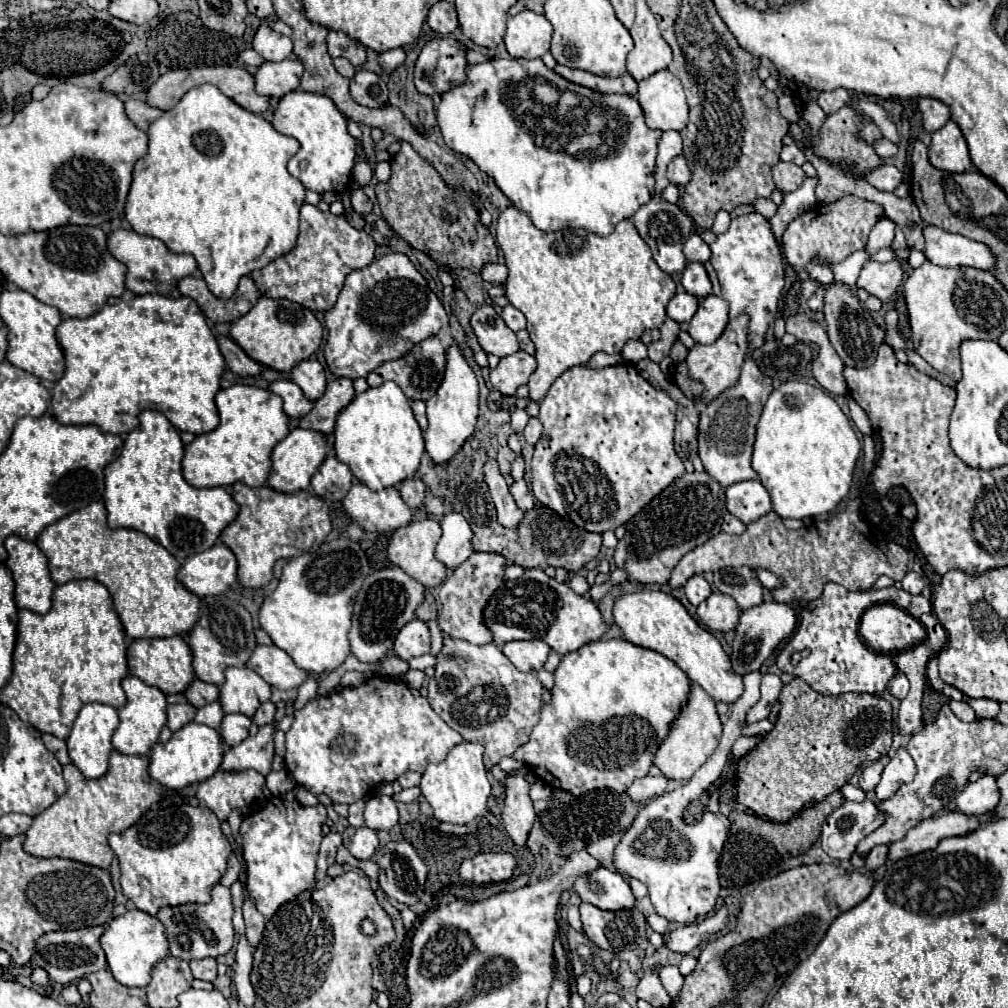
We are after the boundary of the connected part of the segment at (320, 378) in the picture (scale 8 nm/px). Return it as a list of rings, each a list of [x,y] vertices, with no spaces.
[[[305,359],[297,367],[293,367],[291,379],[303,389],[305,397],[311,401],[317,401],[325,393],[325,387],[327,387],[325,369],[317,359]]]

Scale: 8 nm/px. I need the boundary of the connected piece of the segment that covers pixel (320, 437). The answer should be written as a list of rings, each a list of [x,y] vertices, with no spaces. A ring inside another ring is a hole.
[[[295,427],[273,449],[273,467],[271,467],[271,475],[269,475],[269,485],[275,491],[281,491],[281,493],[295,493],[295,491],[301,491],[301,489],[309,489],[311,477],[319,469],[323,459],[327,457],[327,451],[329,451],[329,445],[327,445],[327,435],[325,433]]]

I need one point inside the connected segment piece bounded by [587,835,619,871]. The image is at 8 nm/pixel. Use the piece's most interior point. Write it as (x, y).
(603, 850)

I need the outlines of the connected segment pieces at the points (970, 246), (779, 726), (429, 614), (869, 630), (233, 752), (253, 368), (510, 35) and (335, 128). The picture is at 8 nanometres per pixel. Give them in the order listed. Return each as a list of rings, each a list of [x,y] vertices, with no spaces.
[[[927,225],[923,235],[927,241],[925,255],[935,265],[973,267],[979,271],[995,271],[997,269],[997,257],[985,243],[967,239],[963,235],[947,233],[935,225]]]
[[[793,679],[781,691],[781,711],[771,733],[739,759],[737,801],[769,821],[789,821],[813,801],[841,789],[861,763],[889,753],[893,743],[891,703],[879,695],[823,695]]]
[[[427,593],[423,605],[419,605],[419,609],[417,609],[415,615],[417,615],[417,619],[421,619],[421,621],[425,621],[425,623],[437,619],[437,605],[435,605],[435,599],[433,599],[431,593]]]
[[[890,603],[869,607],[859,623],[867,647],[877,653],[899,653],[922,641],[922,623]]]
[[[273,725],[259,727],[259,733],[255,737],[247,737],[235,747],[229,747],[229,751],[223,757],[223,763],[219,769],[223,771],[247,771],[255,769],[261,775],[267,775],[271,771],[273,761]]]
[[[219,337],[219,347],[221,347],[221,353],[227,361],[227,367],[237,373],[237,375],[251,375],[251,377],[257,377],[263,373],[263,365],[253,361],[231,337]]]
[[[521,11],[507,21],[505,47],[511,57],[535,59],[549,51],[553,27],[545,15]]]
[[[305,91],[287,93],[275,109],[273,127],[279,133],[291,135],[301,143],[301,149],[289,159],[289,173],[297,177],[305,185],[305,189],[311,189],[319,195],[329,191],[343,193],[349,189],[351,173],[361,145],[355,137],[349,135],[347,119],[327,95]]]

